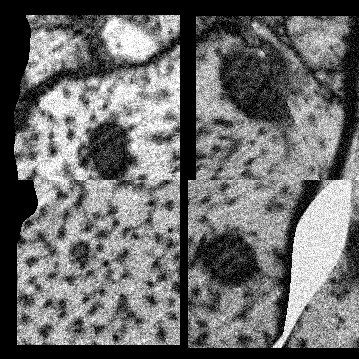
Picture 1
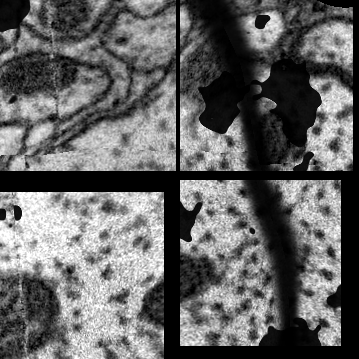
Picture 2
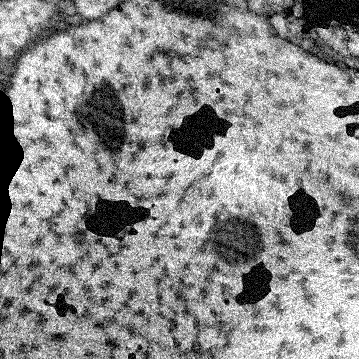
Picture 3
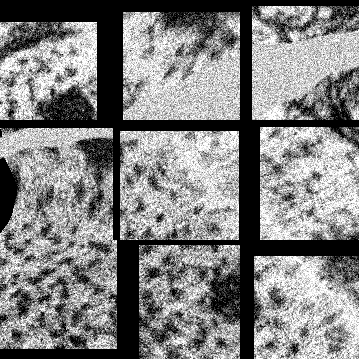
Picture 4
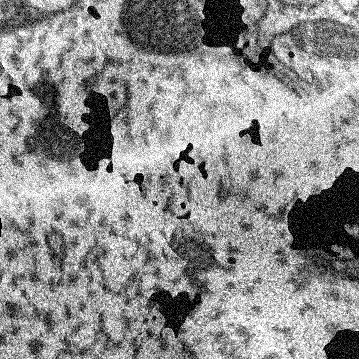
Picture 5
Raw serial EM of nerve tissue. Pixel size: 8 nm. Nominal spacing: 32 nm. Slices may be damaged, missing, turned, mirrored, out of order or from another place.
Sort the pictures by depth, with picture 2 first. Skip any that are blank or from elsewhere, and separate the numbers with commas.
2, 1, 5, 3, 4

